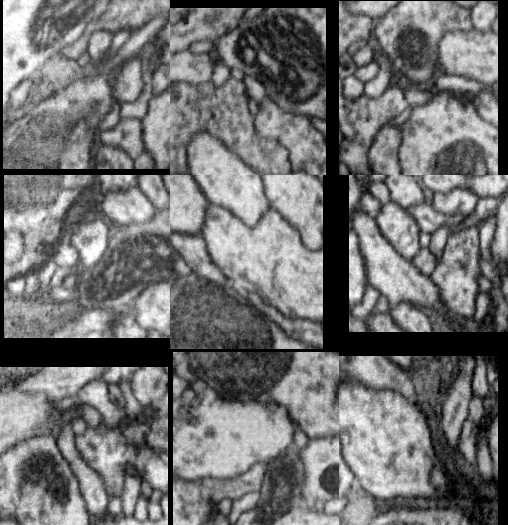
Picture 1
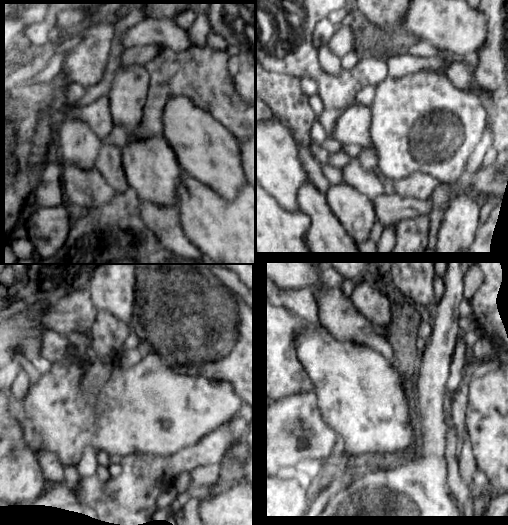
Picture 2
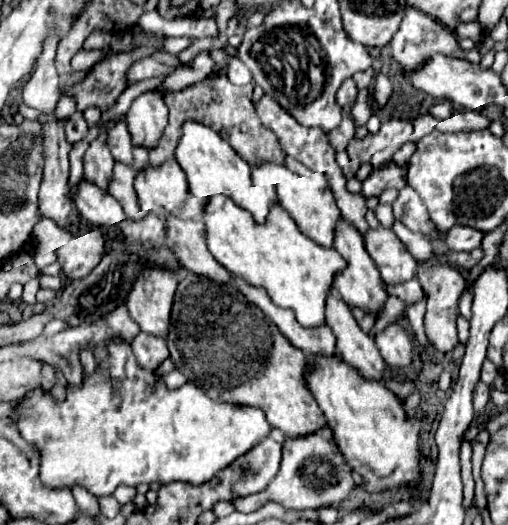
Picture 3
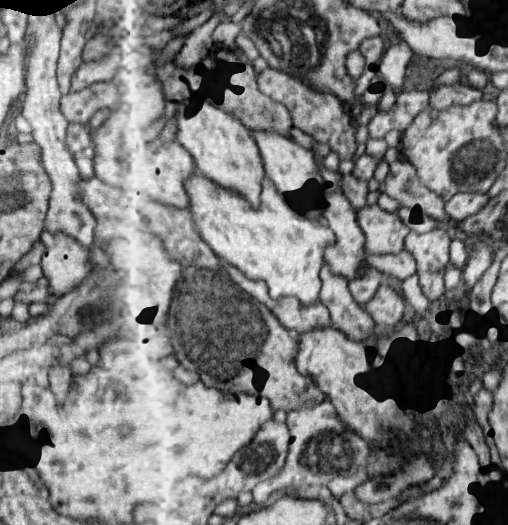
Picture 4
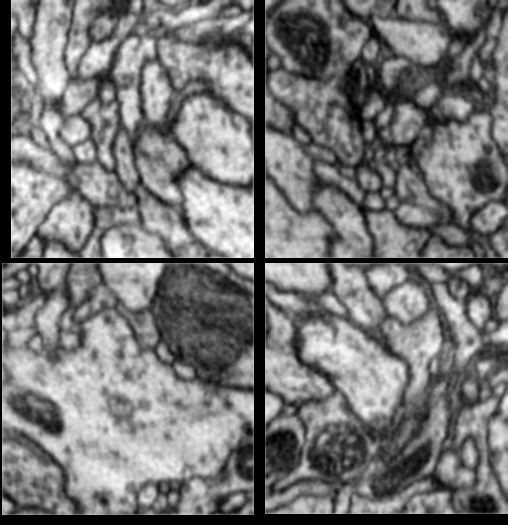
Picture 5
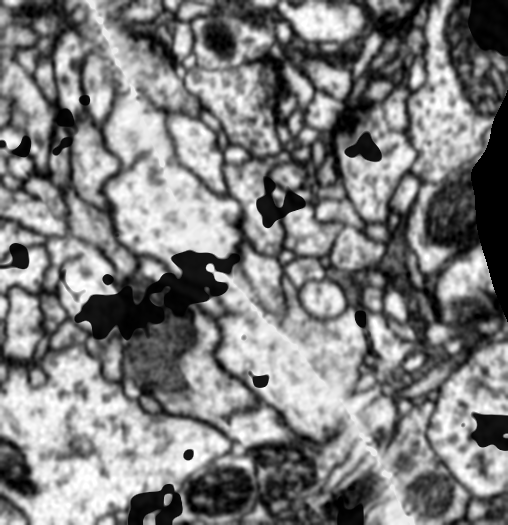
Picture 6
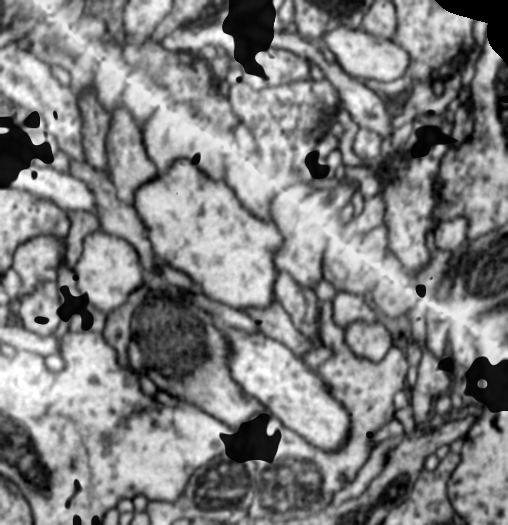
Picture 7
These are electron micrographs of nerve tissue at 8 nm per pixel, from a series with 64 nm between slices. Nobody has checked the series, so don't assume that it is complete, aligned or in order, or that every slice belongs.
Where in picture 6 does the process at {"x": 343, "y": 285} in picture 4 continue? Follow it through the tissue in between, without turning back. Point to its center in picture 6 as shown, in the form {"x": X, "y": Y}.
{"x": 265, "y": 271}

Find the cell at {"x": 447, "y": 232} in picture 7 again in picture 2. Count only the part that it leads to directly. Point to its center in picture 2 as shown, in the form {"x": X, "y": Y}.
{"x": 419, "y": 186}

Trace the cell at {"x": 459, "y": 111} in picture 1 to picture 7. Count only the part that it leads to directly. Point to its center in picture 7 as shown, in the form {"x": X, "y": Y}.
{"x": 408, "y": 187}

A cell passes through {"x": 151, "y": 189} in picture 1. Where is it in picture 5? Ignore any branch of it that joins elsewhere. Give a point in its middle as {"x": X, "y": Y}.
{"x": 125, "y": 155}

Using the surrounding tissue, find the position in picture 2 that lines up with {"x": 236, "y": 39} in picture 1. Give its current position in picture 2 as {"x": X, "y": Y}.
{"x": 220, "y": 10}

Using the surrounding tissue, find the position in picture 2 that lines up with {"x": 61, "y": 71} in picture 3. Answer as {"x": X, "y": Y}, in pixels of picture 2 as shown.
{"x": 37, "y": 43}

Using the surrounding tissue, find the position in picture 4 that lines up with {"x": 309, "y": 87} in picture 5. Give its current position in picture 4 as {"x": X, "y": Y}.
{"x": 298, "y": 83}

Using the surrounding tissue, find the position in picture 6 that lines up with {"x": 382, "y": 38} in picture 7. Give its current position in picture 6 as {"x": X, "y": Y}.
{"x": 325, "y": 0}

